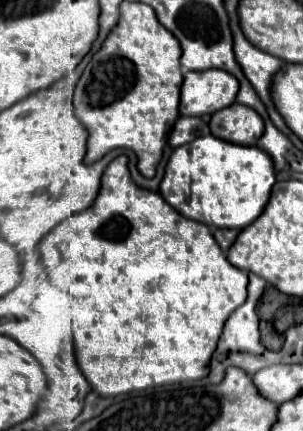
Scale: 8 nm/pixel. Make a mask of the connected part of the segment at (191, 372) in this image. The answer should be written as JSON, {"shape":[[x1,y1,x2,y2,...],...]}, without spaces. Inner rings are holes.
{"shape":[[118,155,116,159,110,161,102,175,102,185,100,193,94,199,94,203,76,215,70,215,64,219,58,227,54,227,40,243,38,243,38,255,40,263,44,267,44,273,48,275,50,283,56,287,68,289,70,295,70,311,72,311,72,349,76,351,76,363,82,369,82,375,90,383,92,391,106,397,106,395,120,395,120,393,130,393,130,391,142,391,148,387,158,387,158,385,168,385,168,383,184,383,184,381,196,381,208,375,208,363,210,357,216,349,218,337,222,333,224,321,230,317,230,313,240,307,246,301,246,285,248,285,248,273,236,269,234,265,228,263,220,247,216,245,212,233,208,227,204,227,198,221,188,221,174,209,162,201,160,193,156,191,146,191,140,189,132,179,128,171,128,157]]}

